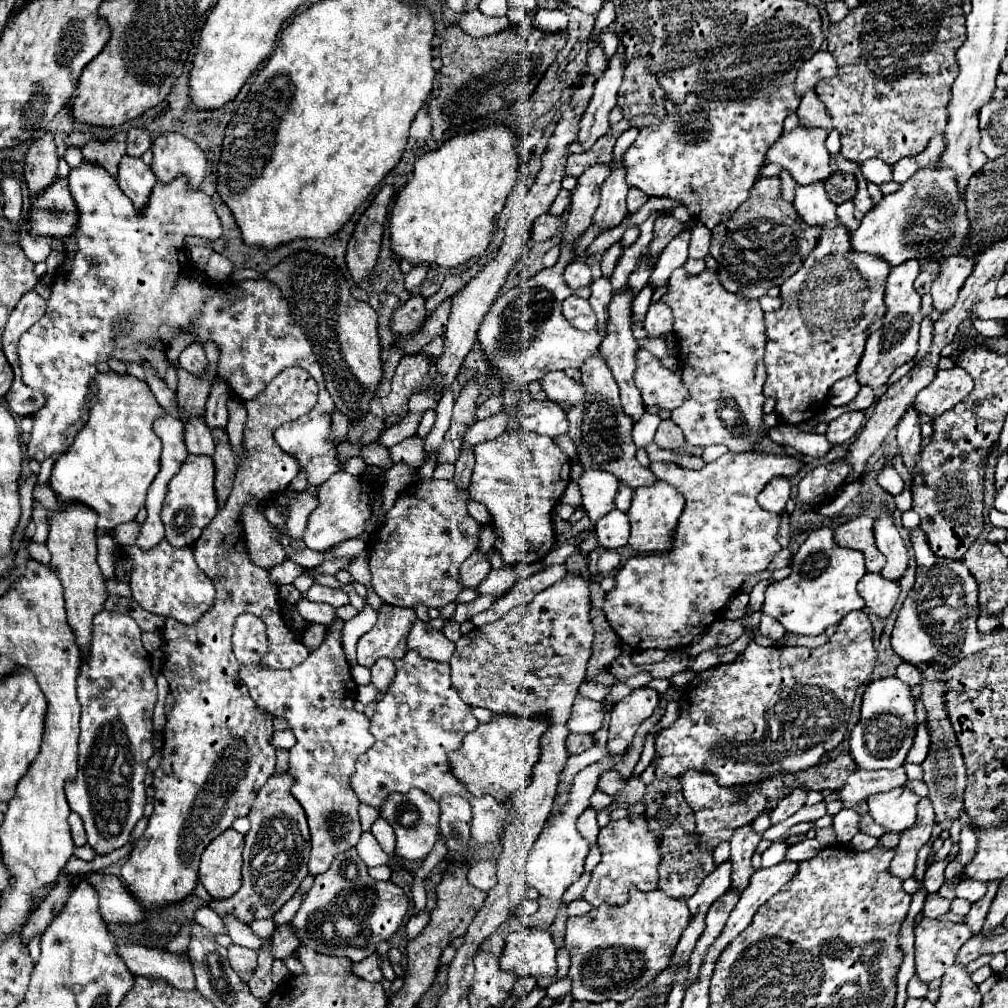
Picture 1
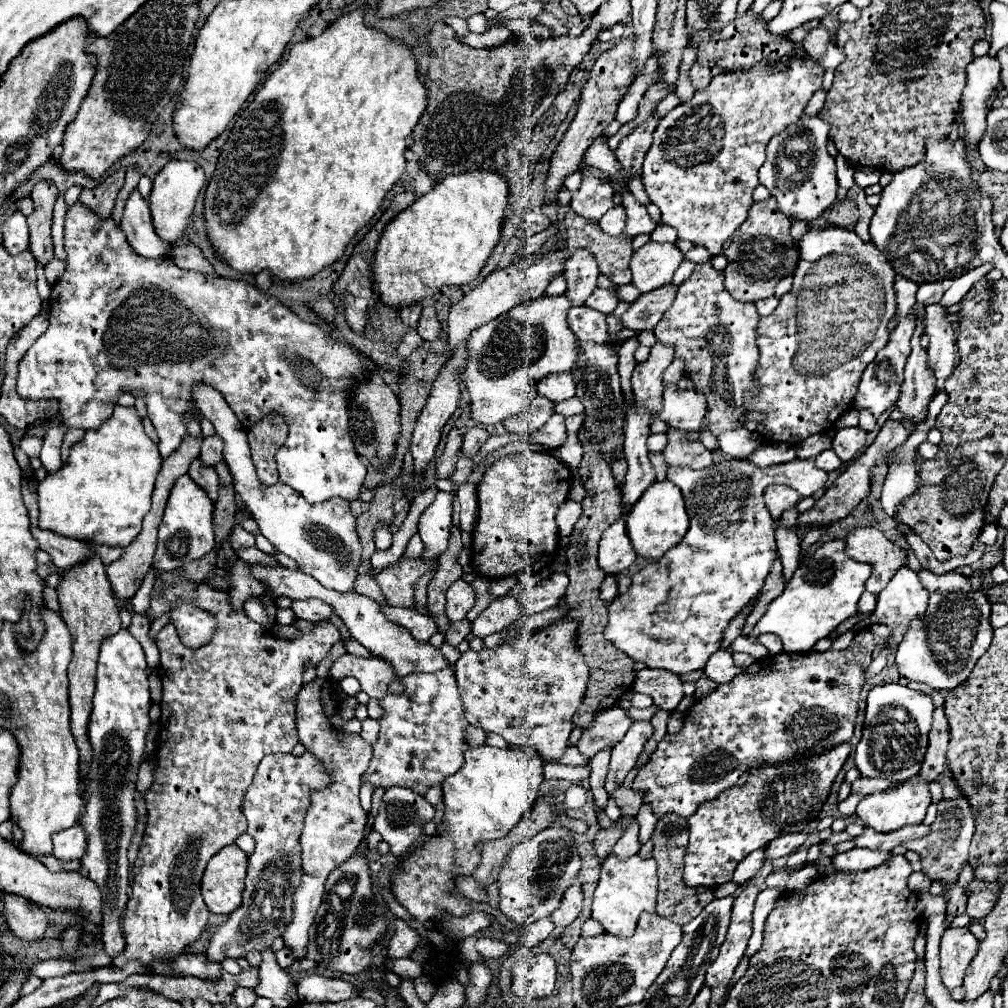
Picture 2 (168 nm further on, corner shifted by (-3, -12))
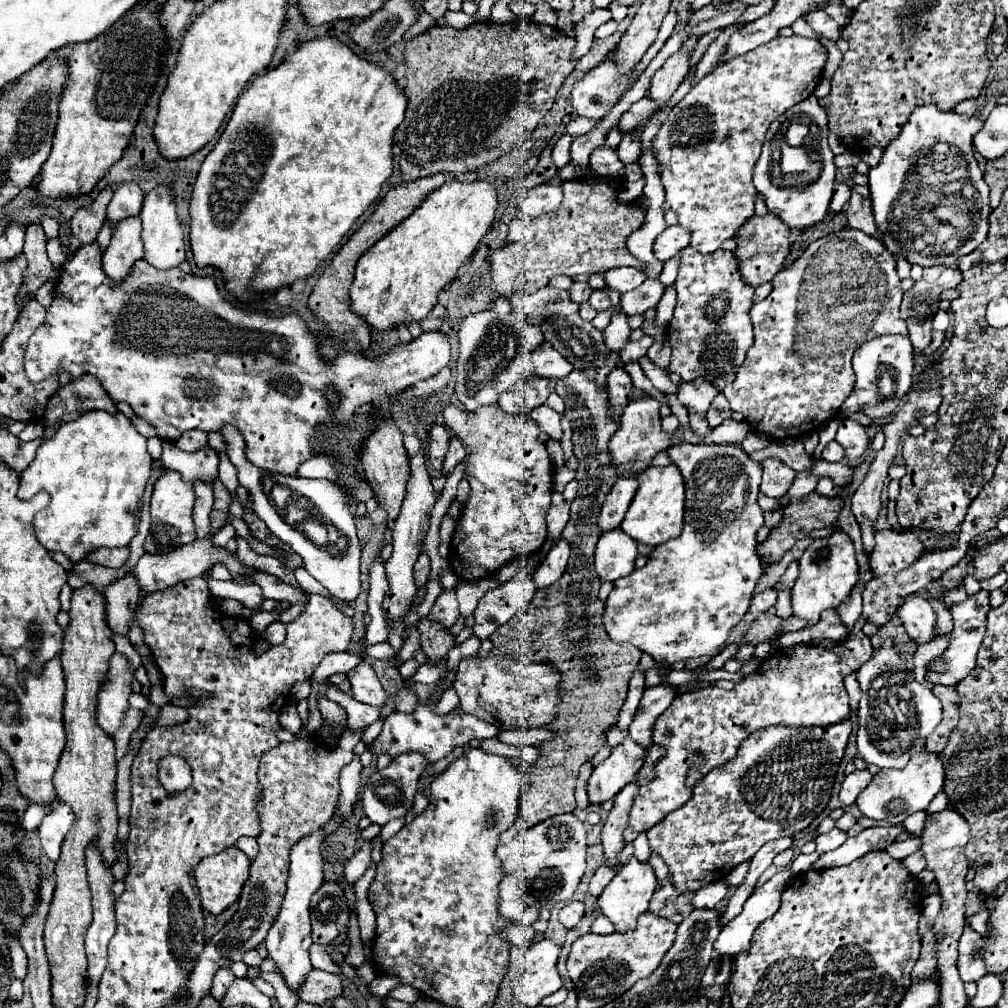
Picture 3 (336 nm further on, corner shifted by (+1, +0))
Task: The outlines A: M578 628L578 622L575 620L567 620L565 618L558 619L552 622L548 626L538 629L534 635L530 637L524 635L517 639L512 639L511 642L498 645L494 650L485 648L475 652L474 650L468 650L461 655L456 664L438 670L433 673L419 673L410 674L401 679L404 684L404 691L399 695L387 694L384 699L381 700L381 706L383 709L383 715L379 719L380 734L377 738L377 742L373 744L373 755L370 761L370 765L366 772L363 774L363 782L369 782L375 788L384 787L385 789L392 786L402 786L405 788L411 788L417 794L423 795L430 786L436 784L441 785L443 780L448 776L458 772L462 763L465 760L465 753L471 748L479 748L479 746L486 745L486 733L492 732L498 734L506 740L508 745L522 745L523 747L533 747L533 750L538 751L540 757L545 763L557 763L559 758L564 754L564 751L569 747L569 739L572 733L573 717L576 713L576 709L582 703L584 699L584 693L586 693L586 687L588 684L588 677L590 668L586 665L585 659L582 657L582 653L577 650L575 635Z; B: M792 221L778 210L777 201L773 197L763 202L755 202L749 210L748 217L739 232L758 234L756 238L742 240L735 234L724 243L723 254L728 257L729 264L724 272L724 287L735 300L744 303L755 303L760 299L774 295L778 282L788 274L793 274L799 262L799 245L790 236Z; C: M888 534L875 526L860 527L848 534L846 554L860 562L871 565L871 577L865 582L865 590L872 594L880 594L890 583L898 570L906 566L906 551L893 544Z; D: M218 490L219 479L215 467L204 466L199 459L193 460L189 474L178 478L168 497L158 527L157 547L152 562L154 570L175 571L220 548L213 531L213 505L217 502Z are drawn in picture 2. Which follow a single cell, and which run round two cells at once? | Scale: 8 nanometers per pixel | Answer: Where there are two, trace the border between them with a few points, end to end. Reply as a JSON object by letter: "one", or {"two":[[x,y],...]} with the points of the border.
{"A":{"two":[[453,666],[464,717],[469,723],[481,727],[486,732]]},"B":"one","C":"one","D":{"two":[[187,475],[200,489],[213,504]]}}

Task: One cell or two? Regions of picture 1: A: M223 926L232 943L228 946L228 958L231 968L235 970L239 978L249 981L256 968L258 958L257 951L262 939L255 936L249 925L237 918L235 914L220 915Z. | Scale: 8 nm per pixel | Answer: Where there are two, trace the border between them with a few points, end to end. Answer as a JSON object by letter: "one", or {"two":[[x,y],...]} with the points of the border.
{"A":{"two":[[232,943],[251,947],[256,951]]}}

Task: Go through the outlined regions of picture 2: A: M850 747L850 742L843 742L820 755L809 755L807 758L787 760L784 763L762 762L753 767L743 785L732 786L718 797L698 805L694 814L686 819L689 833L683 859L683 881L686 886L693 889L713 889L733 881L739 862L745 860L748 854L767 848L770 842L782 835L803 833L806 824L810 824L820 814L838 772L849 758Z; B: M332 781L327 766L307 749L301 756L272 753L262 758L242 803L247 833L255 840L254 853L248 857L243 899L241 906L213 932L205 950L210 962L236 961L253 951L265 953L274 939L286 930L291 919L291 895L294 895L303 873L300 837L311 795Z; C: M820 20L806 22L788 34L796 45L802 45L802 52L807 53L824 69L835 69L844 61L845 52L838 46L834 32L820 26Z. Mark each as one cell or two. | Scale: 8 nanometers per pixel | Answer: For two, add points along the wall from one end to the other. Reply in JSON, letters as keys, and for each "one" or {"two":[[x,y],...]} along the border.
{"A":"one","B":"one","C":{"two":[[819,25],[812,27],[803,36],[801,44]]}}

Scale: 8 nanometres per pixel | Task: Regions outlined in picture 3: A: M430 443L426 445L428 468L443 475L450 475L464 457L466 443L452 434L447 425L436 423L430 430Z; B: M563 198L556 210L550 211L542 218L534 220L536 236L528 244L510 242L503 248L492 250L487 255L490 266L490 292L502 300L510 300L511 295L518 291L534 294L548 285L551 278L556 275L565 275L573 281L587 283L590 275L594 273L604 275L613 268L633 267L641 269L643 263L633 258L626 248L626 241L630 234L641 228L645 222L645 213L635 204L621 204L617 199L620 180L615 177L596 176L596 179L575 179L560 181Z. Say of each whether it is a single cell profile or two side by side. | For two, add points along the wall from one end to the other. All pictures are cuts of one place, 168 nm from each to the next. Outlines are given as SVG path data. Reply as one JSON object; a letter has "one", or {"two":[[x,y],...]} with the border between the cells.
{"A":{"two":[[452,434],[446,453],[440,472]]},"B":"one"}

